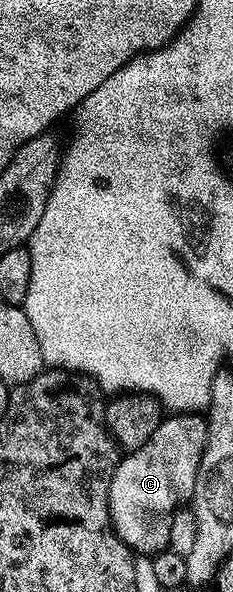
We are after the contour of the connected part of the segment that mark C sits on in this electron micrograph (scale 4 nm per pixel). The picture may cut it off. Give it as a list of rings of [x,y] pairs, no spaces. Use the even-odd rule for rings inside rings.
[[[202,413],[177,414],[164,417],[157,432],[141,444],[141,448],[124,453],[109,484],[107,503],[111,527],[123,543],[143,556],[154,556],[170,547],[172,514],[180,505],[179,493],[194,487],[199,458],[207,439],[207,423]]]

